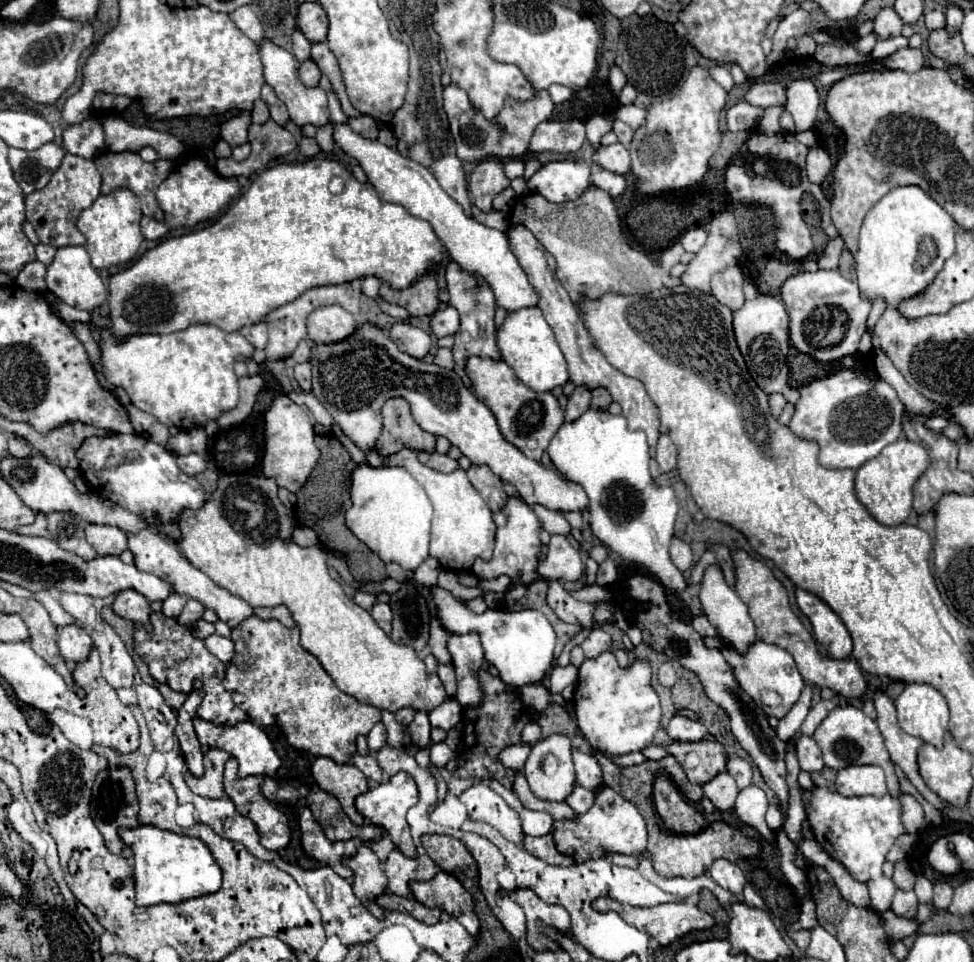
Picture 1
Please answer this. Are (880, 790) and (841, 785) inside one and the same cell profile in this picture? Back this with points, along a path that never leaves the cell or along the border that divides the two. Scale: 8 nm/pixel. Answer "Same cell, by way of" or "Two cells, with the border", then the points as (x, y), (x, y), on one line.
Same cell, by way of (862, 780)

